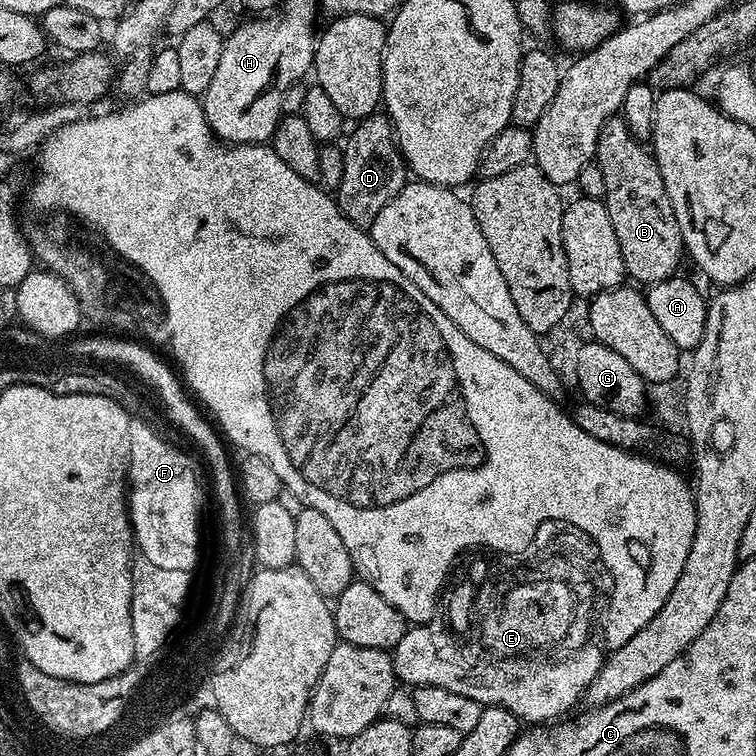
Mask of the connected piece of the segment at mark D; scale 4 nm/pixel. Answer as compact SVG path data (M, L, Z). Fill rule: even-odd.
M384 114L365 116L342 144L344 165L342 182L334 190L334 199L340 205L340 212L350 218L350 222L361 226L371 226L378 210L393 200L404 185L409 183L410 173L404 156L396 144L396 132L392 121Z

